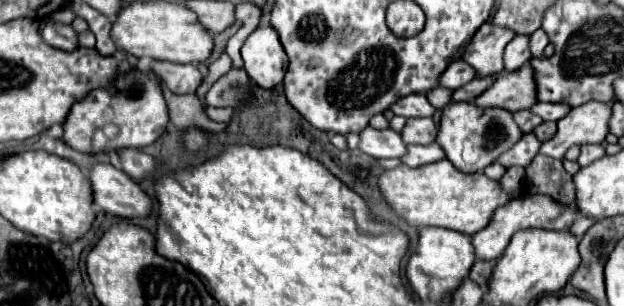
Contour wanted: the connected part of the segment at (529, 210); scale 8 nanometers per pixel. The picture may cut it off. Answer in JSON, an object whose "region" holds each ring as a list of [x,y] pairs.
{"region":[[[526,195],[514,201],[508,201],[506,205],[498,207],[490,219],[490,223],[478,231],[476,235],[472,235],[472,245],[474,245],[474,253],[476,253],[476,261],[494,261],[498,259],[506,245],[510,243],[510,237],[520,231],[520,229],[552,229],[552,231],[564,231],[572,225],[576,217],[576,211],[570,207],[562,207],[558,203],[554,203],[552,199],[548,199],[546,195]]]}

